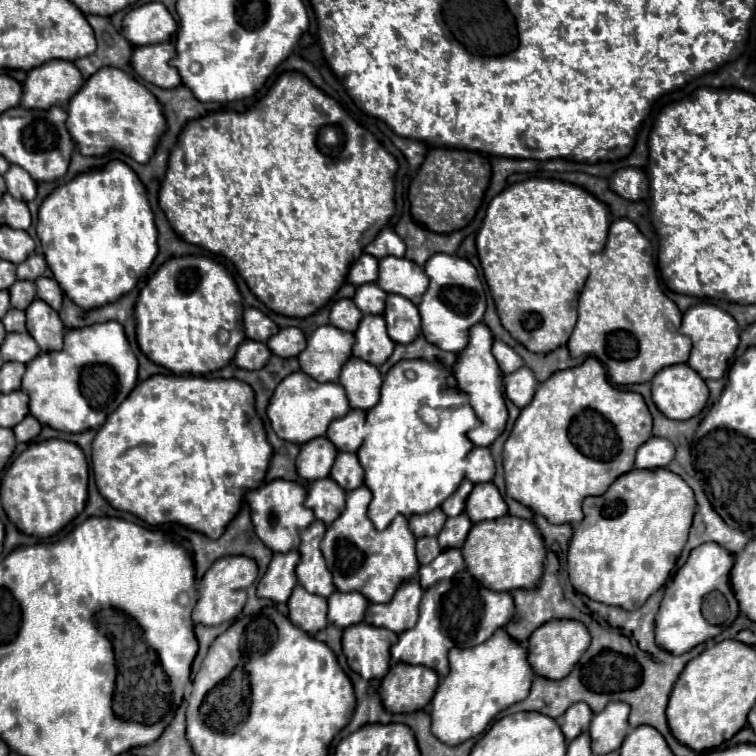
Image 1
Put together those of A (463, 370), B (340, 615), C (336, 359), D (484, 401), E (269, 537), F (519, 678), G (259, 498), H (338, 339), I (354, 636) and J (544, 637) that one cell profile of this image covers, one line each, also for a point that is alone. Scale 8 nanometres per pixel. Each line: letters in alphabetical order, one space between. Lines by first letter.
A D
B
C H
E G
F
I
J

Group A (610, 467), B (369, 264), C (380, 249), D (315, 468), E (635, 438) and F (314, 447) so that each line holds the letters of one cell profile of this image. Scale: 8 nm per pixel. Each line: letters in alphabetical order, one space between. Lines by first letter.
A E
B
C
D F

